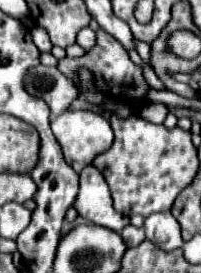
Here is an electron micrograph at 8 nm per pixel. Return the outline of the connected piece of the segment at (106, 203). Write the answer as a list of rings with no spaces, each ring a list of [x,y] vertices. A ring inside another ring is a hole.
[[[88,164],[80,172],[80,192],[74,202],[74,208],[88,222],[116,232],[120,232],[128,224],[128,218],[114,210],[108,184],[100,170],[96,170],[96,166],[92,164]]]

